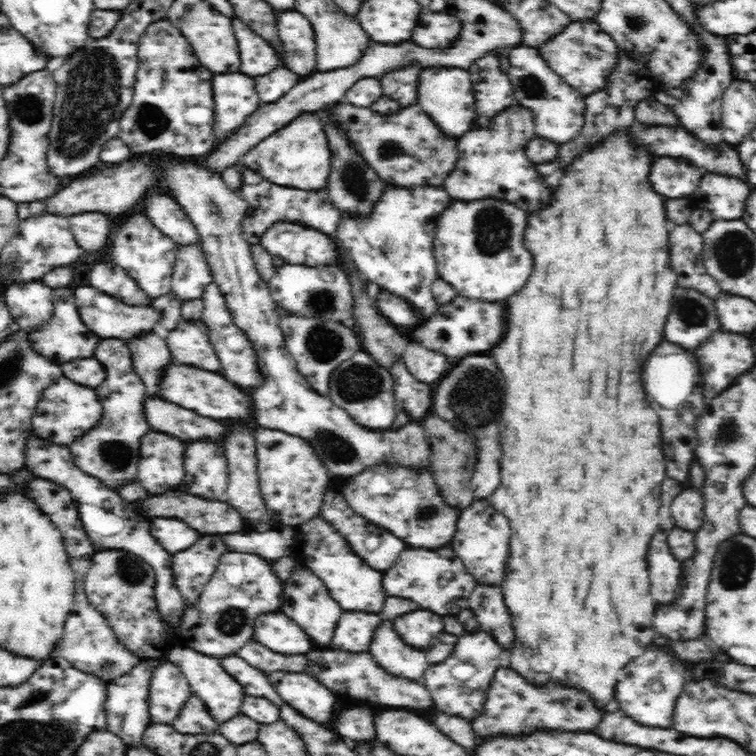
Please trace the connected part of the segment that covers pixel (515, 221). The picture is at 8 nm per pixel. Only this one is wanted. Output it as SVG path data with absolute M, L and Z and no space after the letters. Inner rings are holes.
M476 200L474 204L450 204L450 208L446 208L442 215L438 216L437 230L434 236L434 259L436 259L438 276L444 279L447 283L450 283L458 296L463 298L469 298L469 300L480 300L481 302L498 302L498 300L504 300L512 294L516 294L528 280L530 272L532 272L532 254L526 250L522 238L524 238L524 230L526 230L526 212L520 210L515 204L508 202L508 204L502 204L502 200Z

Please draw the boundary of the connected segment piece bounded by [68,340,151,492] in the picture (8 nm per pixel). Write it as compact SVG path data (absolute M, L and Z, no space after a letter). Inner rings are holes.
M102 340L98 352L94 354L102 364L106 364L106 384L98 388L102 396L102 418L90 431L86 431L74 444L69 445L76 466L82 472L97 477L112 491L119 490L136 481L140 459L141 438L150 432L149 424L142 414L142 402L146 398L146 386L136 376L130 360L128 346L122 340ZM134 396L134 398L130 398Z

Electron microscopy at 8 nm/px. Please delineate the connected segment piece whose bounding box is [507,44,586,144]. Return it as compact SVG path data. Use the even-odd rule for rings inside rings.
M524 44L514 47L510 49L508 60L510 67L507 75L514 89L514 100L532 113L534 130L538 128L538 136L557 144L570 142L584 125L585 96L578 89L566 84L558 74L554 74L534 48Z

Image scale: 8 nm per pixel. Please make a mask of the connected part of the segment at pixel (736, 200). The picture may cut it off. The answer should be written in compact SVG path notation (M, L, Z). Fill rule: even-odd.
M708 174L702 178L698 192L689 198L694 208L710 210L716 221L729 221L742 219L750 192L748 184L738 178Z

